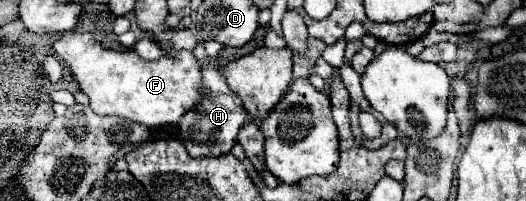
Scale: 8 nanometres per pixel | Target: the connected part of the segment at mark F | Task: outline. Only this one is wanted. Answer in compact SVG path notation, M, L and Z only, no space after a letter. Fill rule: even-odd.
M76 31L64 33L58 41L54 41L52 49L62 61L66 61L70 65L70 71L72 71L80 91L90 99L90 107L98 115L116 115L116 117L124 117L124 119L130 119L136 123L144 123L148 127L156 127L156 125L178 123L184 113L188 113L192 107L196 107L200 103L202 69L194 57L194 53L182 51L176 59L162 55L156 61L146 61L146 59L138 57L134 51L120 53L120 51L104 49L98 41L94 41L94 37L90 33L76 33Z

